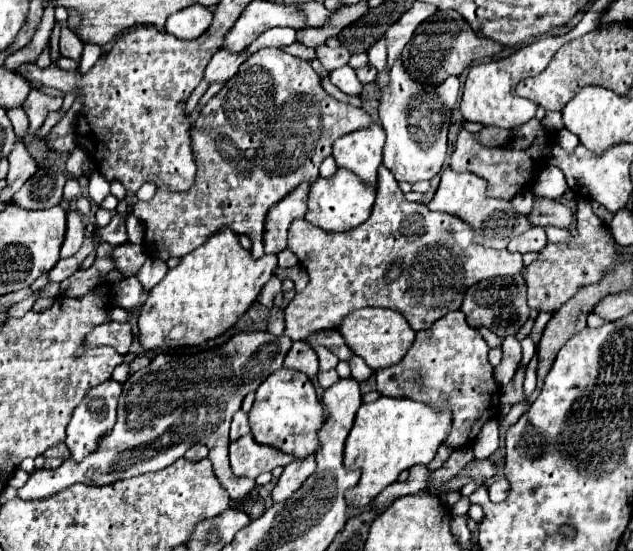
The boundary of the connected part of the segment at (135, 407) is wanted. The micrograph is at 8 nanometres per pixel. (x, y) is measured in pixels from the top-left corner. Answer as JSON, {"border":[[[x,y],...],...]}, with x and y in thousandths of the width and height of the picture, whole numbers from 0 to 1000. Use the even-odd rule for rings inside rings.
{"border":[[[398,603],[398,606],[373,606],[370,613],[363,613],[354,628],[316,639],[316,642],[303,642],[303,646],[269,646],[269,642],[250,642],[237,664],[218,672],[212,682],[205,682],[196,693],[196,708],[186,730],[186,766],[180,773],[180,780],[161,799],[158,813],[152,820],[145,820],[142,828],[136,828],[130,838],[117,838],[114,831],[101,835],[101,842],[95,849],[85,853],[57,853],[47,860],[44,875],[28,889],[28,900],[35,907],[60,907],[60,904],[73,904],[82,900],[114,878],[142,878],[142,882],[167,882],[167,878],[180,878],[186,871],[196,868],[209,868],[209,864],[221,864],[221,860],[234,860],[234,857],[250,857],[256,849],[262,849],[269,838],[275,838],[278,831],[288,831],[291,820],[303,809],[303,806],[322,806],[332,817],[332,835],[338,842],[338,857],[348,871],[348,878],[360,889],[367,907],[382,907],[395,897],[395,889],[404,884],[403,871],[389,866],[370,864],[370,857],[363,853],[363,838],[360,838],[360,777],[367,766],[367,755],[379,744],[379,733],[385,726],[385,719],[392,711],[404,711],[404,704],[417,693],[417,686],[423,686],[430,675],[445,668],[445,657],[455,642],[455,635],[461,632],[461,617],[455,610],[433,610],[427,603]]]}

